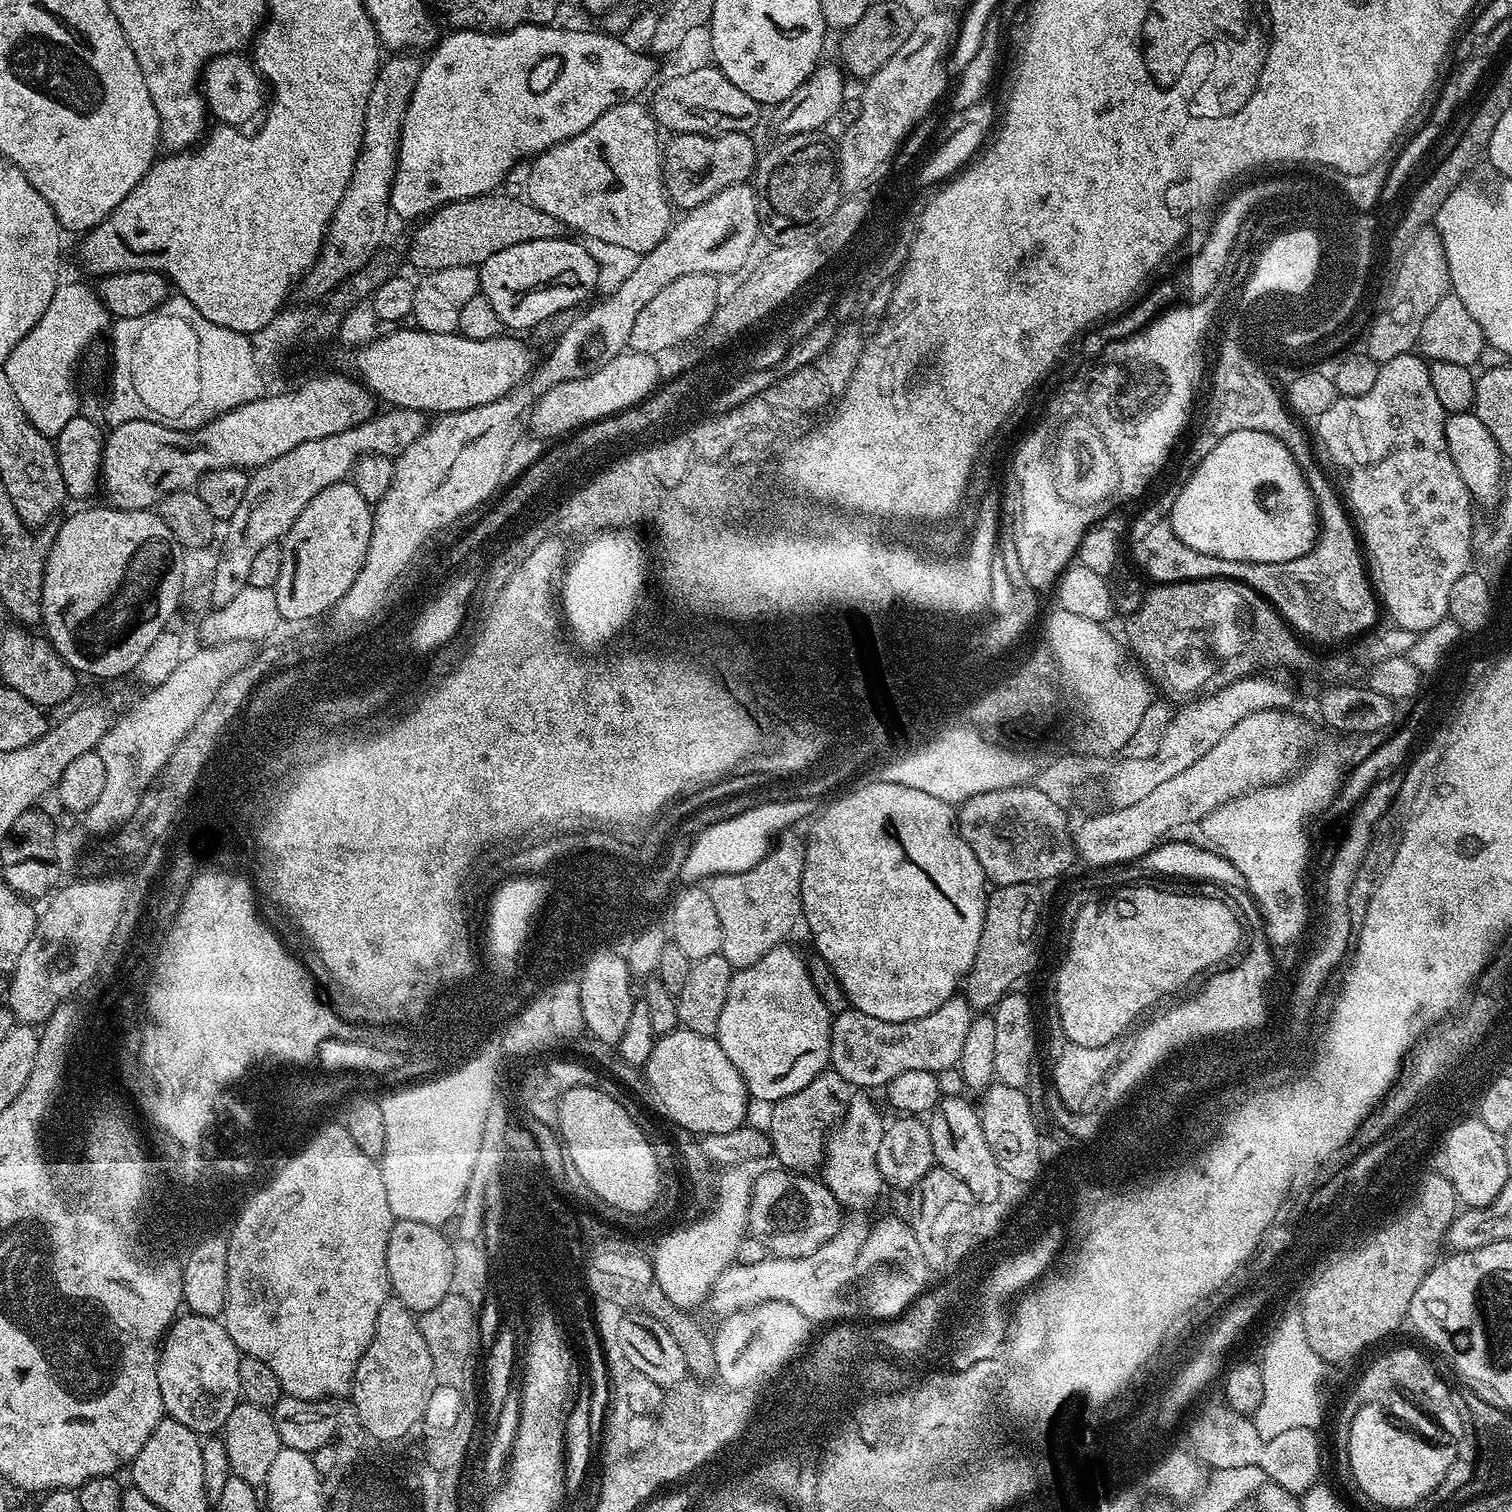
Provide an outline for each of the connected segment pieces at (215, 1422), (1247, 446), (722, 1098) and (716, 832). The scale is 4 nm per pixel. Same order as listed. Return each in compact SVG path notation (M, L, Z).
M184 1314L173 1320L162 1341L158 1362L158 1390L162 1390L165 1413L193 1430L223 1429L230 1410L242 1400L238 1376L241 1357L219 1319Z
M1234 430L1218 442L1214 450L1204 458L1200 465L1193 467L1192 477L1176 492L1176 500L1170 504L1170 521L1174 534L1191 549L1201 551L1202 554L1217 556L1223 560L1241 560L1251 564L1281 564L1290 562L1294 558L1302 558L1316 545L1316 538L1320 535L1320 516L1316 512L1316 499L1290 450L1278 438L1266 434L1262 430Z
M679 1027L670 1034L659 1037L642 1071L647 1087L652 1088L664 1112L688 1134L703 1138L714 1134L730 1134L745 1123L750 1097L742 1074L726 1058L722 1046L711 1036L694 1034Z
M785 798L758 804L737 816L709 825L708 836L704 836L704 840L700 840L696 848L692 848L692 856L688 856L688 864L684 864L684 876L688 876L688 886L707 882L711 876L718 874L738 874L753 868L762 857L768 855L777 837L788 830L783 828L798 823L803 816L813 815L810 801L794 799Z

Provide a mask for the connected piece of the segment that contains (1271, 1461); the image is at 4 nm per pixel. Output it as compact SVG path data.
M1217 1402L1202 1409L1200 1417L1193 1422L1191 1447L1196 1459L1209 1469L1258 1466L1271 1483L1300 1498L1321 1479L1320 1440L1316 1435L1317 1429L1294 1426L1294 1430L1286 1430L1286 1434L1261 1440L1255 1423L1249 1417L1234 1411L1229 1404Z

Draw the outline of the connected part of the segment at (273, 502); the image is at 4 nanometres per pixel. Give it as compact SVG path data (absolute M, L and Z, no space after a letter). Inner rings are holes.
M389 407L388 412L373 414L366 422L330 438L314 438L286 450L282 458L264 464L248 480L245 497L234 514L226 521L226 532L214 564L210 584L210 606L220 608L227 605L238 592L248 585L251 563L262 547L283 541L284 535L294 526L298 514L306 510L314 494L322 494L326 486L334 486L349 479L352 467L363 456L397 457L424 433L430 420L427 415L409 408Z

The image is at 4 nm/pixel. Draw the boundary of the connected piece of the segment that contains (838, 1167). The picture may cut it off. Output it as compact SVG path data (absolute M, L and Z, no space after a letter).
M856 1094L848 1103L846 1114L840 1119L834 1131L826 1141L826 1180L829 1185L844 1184L842 1204L852 1212L864 1212L876 1200L882 1189L880 1171L878 1170L878 1142L882 1142L882 1134L886 1120L880 1117L871 1095Z

